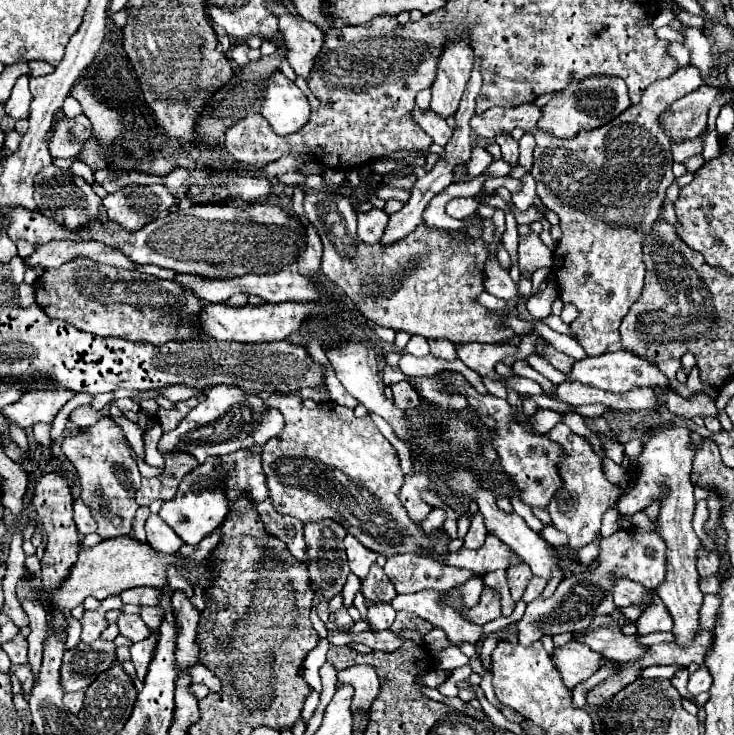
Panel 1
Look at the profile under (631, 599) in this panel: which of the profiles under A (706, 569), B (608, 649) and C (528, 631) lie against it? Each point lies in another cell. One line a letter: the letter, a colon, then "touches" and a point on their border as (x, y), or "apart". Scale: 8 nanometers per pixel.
A: apart
B: apart
C: touches (632, 581)

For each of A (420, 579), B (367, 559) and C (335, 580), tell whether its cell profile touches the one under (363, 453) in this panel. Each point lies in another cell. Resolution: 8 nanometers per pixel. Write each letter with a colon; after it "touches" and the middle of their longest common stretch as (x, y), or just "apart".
A: touches (404, 553)
B: touches (361, 543)
C: touches (329, 518)

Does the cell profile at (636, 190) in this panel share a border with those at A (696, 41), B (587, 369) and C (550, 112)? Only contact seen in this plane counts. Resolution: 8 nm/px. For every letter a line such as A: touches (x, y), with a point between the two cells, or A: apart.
A: touches (697, 70)
B: touches (596, 355)
C: touches (580, 130)

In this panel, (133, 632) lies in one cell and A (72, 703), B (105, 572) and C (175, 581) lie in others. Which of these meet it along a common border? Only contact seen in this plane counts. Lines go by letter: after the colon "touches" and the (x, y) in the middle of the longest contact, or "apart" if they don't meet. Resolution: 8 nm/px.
A: apart
B: apart
C: apart

